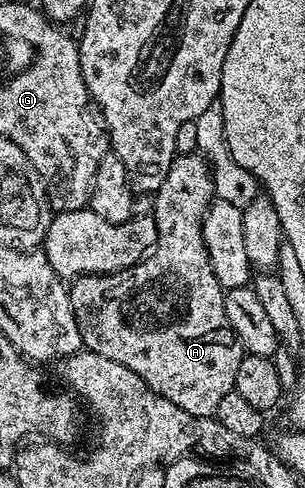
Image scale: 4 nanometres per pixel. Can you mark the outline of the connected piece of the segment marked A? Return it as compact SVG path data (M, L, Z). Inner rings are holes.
M178 154L172 165L167 169L167 177L155 188L157 195L153 199L151 214L157 226L157 241L153 245L153 250L145 258L140 259L133 267L128 267L125 271L115 271L111 275L81 275L68 284L67 290L71 309L75 317L75 324L78 325L79 337L81 338L84 350L99 353L99 357L111 357L111 361L119 361L119 365L127 365L131 373L139 373L143 381L155 393L159 393L167 401L179 405L192 415L202 417L216 416L219 409L219 401L222 397L227 397L227 393L233 390L235 385L235 373L239 373L239 361L243 354L241 342L237 339L236 333L231 329L227 321L227 309L225 308L226 288L215 277L215 271L211 269L211 261L207 253L207 245L203 241L203 221L209 211L209 204L213 202L213 175L209 171L209 164L205 162L200 154L193 155Z

